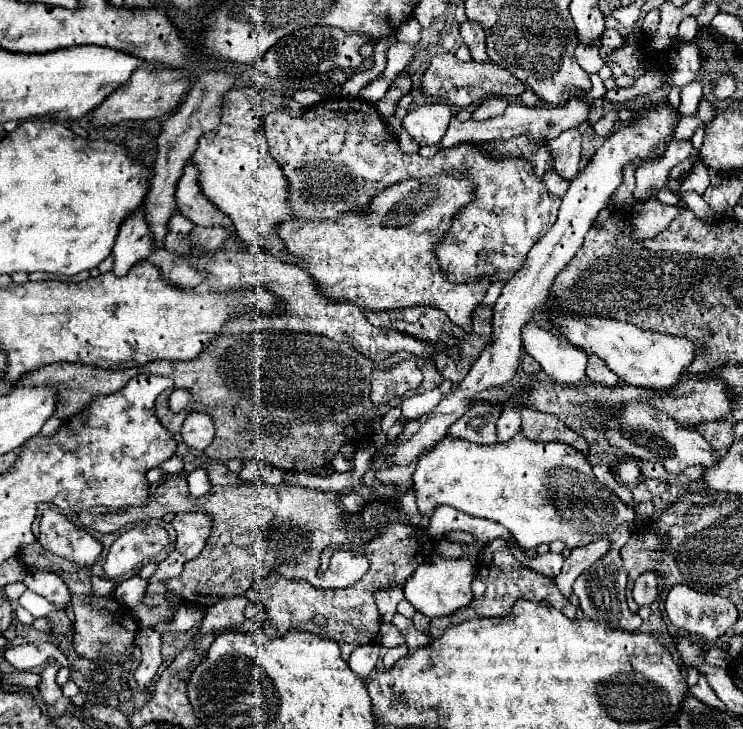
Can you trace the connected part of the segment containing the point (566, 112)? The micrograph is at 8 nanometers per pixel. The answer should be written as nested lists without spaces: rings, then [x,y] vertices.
[[[573,97],[569,99],[563,107],[525,107],[525,105],[519,105],[519,103],[511,103],[503,115],[499,117],[493,117],[493,119],[487,119],[487,121],[465,121],[461,123],[457,117],[451,119],[449,123],[449,129],[447,133],[443,135],[443,139],[439,141],[439,145],[435,149],[445,149],[445,147],[453,147],[453,145],[459,145],[463,141],[471,141],[471,143],[491,143],[491,141],[509,141],[513,137],[519,137],[519,135],[527,135],[529,139],[545,139],[545,141],[551,141],[555,139],[557,135],[561,135],[563,131],[571,129],[571,127],[577,127],[581,123],[587,121],[587,115],[589,115],[589,105],[583,103],[581,99]]]

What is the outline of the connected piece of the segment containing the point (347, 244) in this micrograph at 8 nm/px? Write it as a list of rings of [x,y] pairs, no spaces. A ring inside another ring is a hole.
[[[447,175],[441,177],[425,177],[403,181],[395,187],[385,189],[369,203],[369,215],[345,213],[339,221],[299,221],[287,219],[277,223],[275,233],[283,241],[285,253],[297,257],[307,267],[307,273],[313,277],[317,291],[331,301],[349,301],[359,309],[369,311],[393,311],[405,307],[435,307],[445,311],[445,315],[461,327],[465,333],[471,331],[471,315],[475,307],[483,301],[485,291],[489,287],[487,279],[479,279],[479,283],[455,285],[443,279],[439,273],[439,265],[435,259],[435,243],[443,239],[447,227],[451,227],[451,219],[455,211],[467,205],[473,199],[473,181],[469,179],[451,179]]]

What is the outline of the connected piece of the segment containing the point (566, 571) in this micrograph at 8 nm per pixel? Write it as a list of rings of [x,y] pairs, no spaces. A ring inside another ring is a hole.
[[[601,537],[601,539],[597,539],[597,541],[593,541],[593,543],[585,545],[585,547],[573,549],[573,551],[569,553],[569,557],[567,557],[565,563],[563,563],[561,573],[555,577],[559,591],[561,591],[567,599],[569,599],[569,595],[571,595],[573,581],[579,577],[579,573],[585,571],[591,563],[595,563],[601,555],[605,555],[607,549],[609,549],[609,541],[607,541],[607,537]]]

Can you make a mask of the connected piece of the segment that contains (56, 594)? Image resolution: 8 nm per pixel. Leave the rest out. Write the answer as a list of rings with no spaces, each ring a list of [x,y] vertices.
[[[35,569],[35,571],[27,573],[23,583],[27,585],[27,589],[35,591],[37,595],[45,597],[47,601],[51,601],[55,605],[71,603],[71,591],[57,573],[51,573],[47,569]]]

